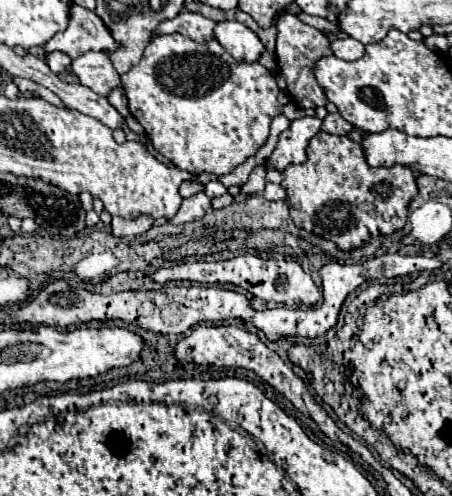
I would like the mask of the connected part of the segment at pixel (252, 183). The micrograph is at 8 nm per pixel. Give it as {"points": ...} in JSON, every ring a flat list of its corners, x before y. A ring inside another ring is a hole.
{"points":[[255,168,249,176,249,180,241,186,241,194,249,196,249,194,257,194,263,192,265,188,265,168]]}

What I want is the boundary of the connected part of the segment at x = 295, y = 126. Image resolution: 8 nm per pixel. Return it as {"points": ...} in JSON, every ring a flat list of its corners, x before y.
{"points":[[299,118,293,120,289,130,279,134,279,142,273,150,273,154,267,158,265,168,267,170,279,170,283,172,289,164,301,164,305,162,305,148,309,140,321,130,319,118]]}

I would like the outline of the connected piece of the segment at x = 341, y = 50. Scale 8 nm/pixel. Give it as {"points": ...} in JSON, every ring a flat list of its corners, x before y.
{"points":[[349,36,343,38,343,40,341,38,333,40,331,42,331,50,341,60,357,60,357,58,361,58,365,54,365,46,359,40,349,38]]}

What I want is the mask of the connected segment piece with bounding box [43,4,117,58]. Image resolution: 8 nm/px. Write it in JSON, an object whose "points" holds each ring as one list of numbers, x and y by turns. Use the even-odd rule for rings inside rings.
{"points":[[77,4,71,6,71,20,67,30,55,34,51,40,45,42,45,54,51,52,63,52,69,54,69,58,77,58,89,50,115,50,117,44,109,36,109,30,105,28,103,20]]}

